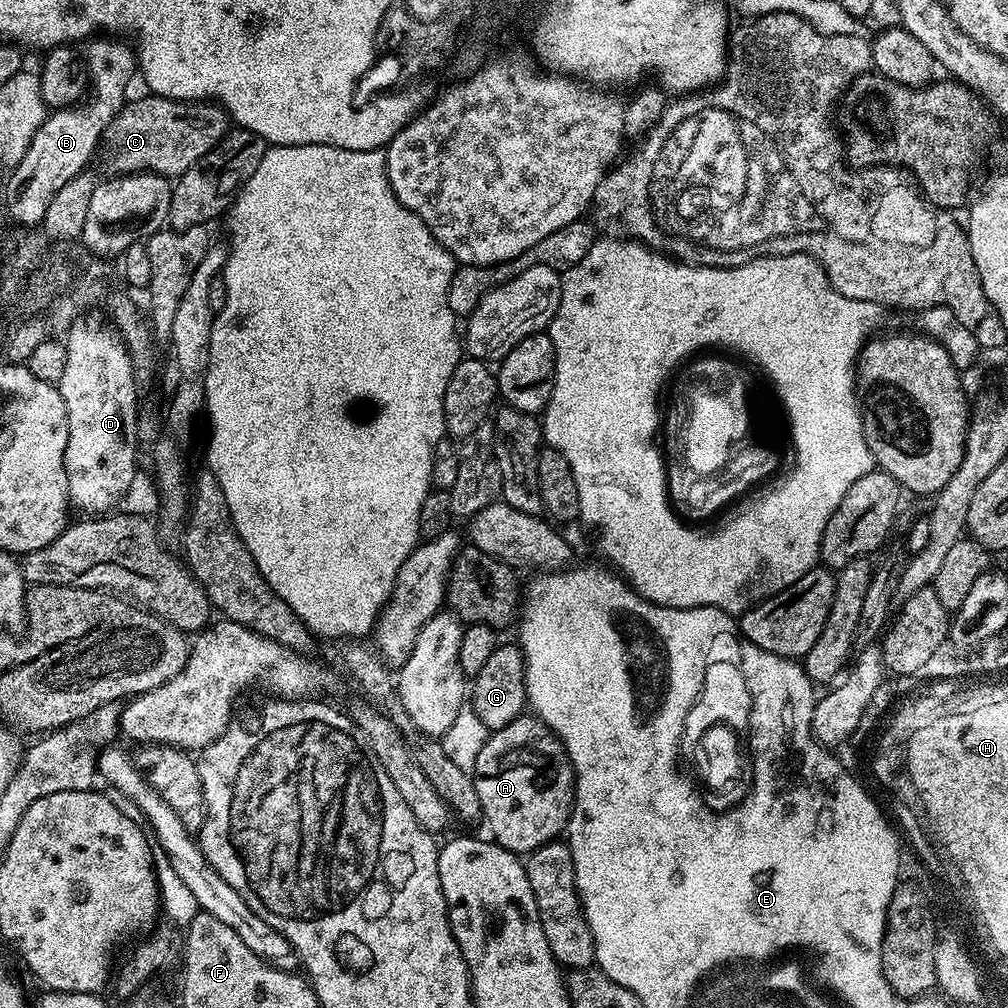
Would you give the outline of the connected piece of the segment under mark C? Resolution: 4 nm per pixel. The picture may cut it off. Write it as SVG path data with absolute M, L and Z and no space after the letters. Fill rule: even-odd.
M144 94L138 100L125 103L112 120L104 132L100 157L112 174L154 172L179 178L217 147L229 131L230 117L215 102L167 100L164 96Z

